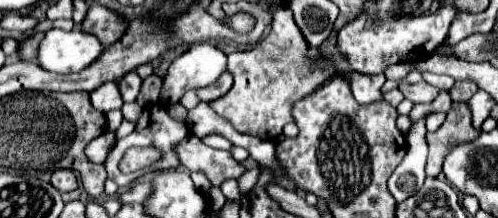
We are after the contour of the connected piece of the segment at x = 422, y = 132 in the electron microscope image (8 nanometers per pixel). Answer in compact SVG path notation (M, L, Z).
M427 116L419 118L407 132L407 154L397 170L389 178L389 190L397 202L413 196L425 180L425 158L427 158Z

